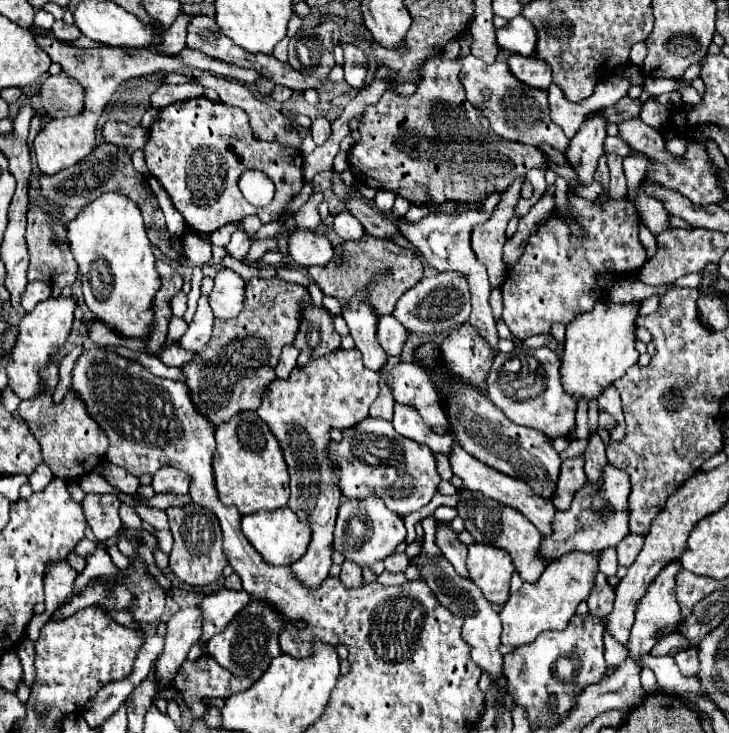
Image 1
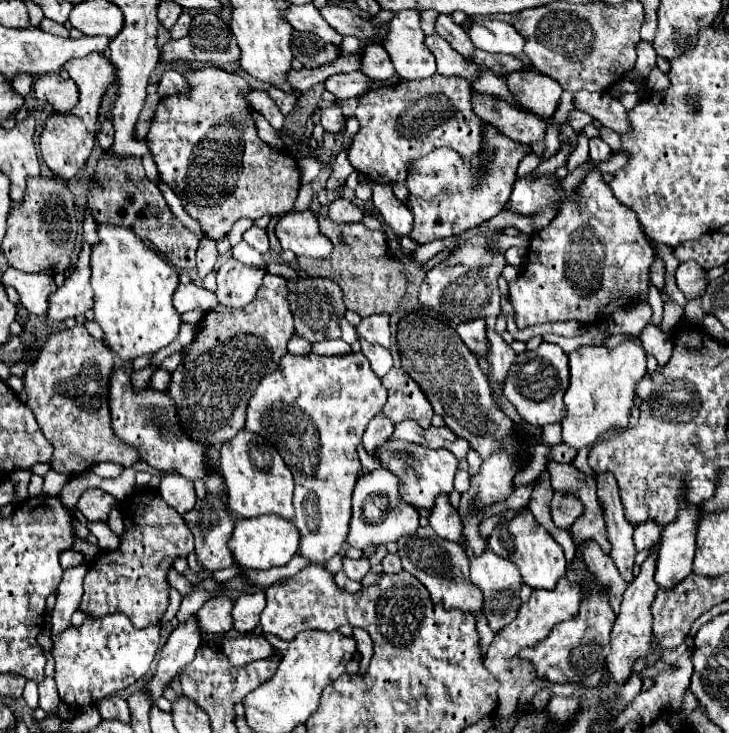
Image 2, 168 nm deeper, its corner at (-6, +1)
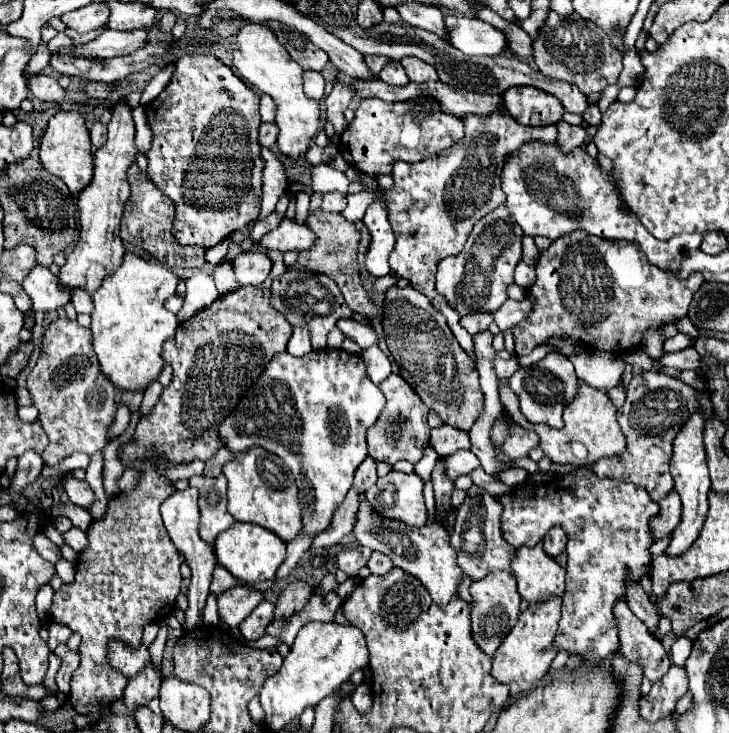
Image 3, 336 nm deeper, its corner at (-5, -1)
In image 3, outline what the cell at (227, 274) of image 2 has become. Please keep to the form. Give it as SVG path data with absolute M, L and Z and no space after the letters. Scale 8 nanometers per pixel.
M265 251L241 253L237 259L233 259L235 277L237 277L241 287L261 285L267 279L271 267L273 267L273 261Z

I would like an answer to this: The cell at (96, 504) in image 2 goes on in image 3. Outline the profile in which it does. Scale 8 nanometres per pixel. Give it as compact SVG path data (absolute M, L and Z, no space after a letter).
M67 473L63 487L65 487L67 497L69 497L75 505L81 505L81 507L85 507L85 509L91 505L91 501L93 501L93 491L91 491L91 487L89 487L87 481L79 481L79 479L75 479L71 473Z

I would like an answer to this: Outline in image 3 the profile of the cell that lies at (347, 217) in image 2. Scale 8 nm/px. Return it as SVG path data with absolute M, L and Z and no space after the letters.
M331 191L331 193L325 193L325 195L323 195L323 205L321 205L323 211L341 213L345 207L347 207L345 193L341 193L341 191Z

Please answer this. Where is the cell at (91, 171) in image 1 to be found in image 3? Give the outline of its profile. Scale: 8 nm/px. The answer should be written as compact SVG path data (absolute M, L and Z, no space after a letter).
M137 163L129 167L129 185L131 185L131 197L125 203L123 217L121 217L121 239L135 245L137 249L147 251L151 257L161 261L167 267L179 267L179 269L193 269L201 267L205 263L205 249L201 247L181 247L173 233L173 219L175 219L175 207L167 195L163 195L139 169Z

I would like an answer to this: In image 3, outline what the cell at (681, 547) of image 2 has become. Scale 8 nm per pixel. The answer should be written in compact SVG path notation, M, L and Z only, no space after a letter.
M695 413L691 415L691 419L685 423L685 427L679 431L679 435L673 441L671 475L675 481L675 491L681 495L681 501L683 501L683 517L681 517L681 523L673 531L673 539L667 549L669 555L681 555L683 551L687 551L687 547L691 547L693 541L697 539L707 517L707 509L709 509L707 493L709 493L711 481L709 481L709 471L707 471L707 455L703 447L703 429L705 429L705 417L701 413Z

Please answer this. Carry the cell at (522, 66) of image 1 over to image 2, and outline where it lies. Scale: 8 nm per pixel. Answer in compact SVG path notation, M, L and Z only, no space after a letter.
M532 67L520 69L516 73L508 73L508 87L514 99L524 105L524 109L544 119L552 117L552 113L556 111L558 99L562 95L558 81L554 81L548 75L542 75Z

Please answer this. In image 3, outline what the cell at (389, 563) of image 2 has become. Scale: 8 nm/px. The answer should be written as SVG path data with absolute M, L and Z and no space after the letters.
M373 553L371 559L369 559L369 563L367 563L367 567L369 567L371 573L375 573L375 575L385 575L385 573L393 567L393 563L391 563L391 559L389 559L387 555L383 555L383 553Z

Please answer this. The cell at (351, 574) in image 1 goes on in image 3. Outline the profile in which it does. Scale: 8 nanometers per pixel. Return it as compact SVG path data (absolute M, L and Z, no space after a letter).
M359 547L359 549L347 549L337 553L337 567L345 571L349 577L355 577L361 567L367 565L367 559L371 555L369 547Z

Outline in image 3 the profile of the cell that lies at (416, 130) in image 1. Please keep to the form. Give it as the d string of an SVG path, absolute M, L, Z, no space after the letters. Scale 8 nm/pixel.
M419 97L413 101L405 101L405 103L383 103L381 99L361 99L359 109L355 111L353 123L349 123L349 127L341 135L339 153L357 171L367 173L371 177L377 177L381 173L389 175L393 161L401 159L407 163L419 163L425 157L441 153L441 147L449 147L461 139L463 139L463 119L443 113L439 103L431 97Z

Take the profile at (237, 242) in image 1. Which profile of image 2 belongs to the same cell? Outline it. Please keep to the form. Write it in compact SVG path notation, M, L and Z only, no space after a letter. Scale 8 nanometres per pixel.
M252 225L252 229L248 229L242 237L244 237L244 241L246 241L250 247L258 249L260 253L266 253L266 251L268 251L268 235L266 235L264 229Z

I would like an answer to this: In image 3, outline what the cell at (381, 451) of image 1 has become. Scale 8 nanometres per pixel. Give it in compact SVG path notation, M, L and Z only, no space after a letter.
M457 451L455 455L449 455L445 459L445 467L447 467L447 475L451 479L457 479L459 475L469 475L473 469L477 469L481 463L479 459L471 453L471 451Z

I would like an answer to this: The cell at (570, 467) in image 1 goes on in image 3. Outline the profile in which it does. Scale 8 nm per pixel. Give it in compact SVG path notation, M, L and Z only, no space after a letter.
M553 527L545 537L543 537L543 549L551 557L559 557L565 551L567 535L561 531L561 527Z

